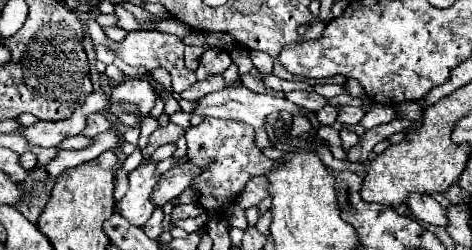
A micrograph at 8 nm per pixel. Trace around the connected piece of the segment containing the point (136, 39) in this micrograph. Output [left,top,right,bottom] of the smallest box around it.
[111,30,195,92]

